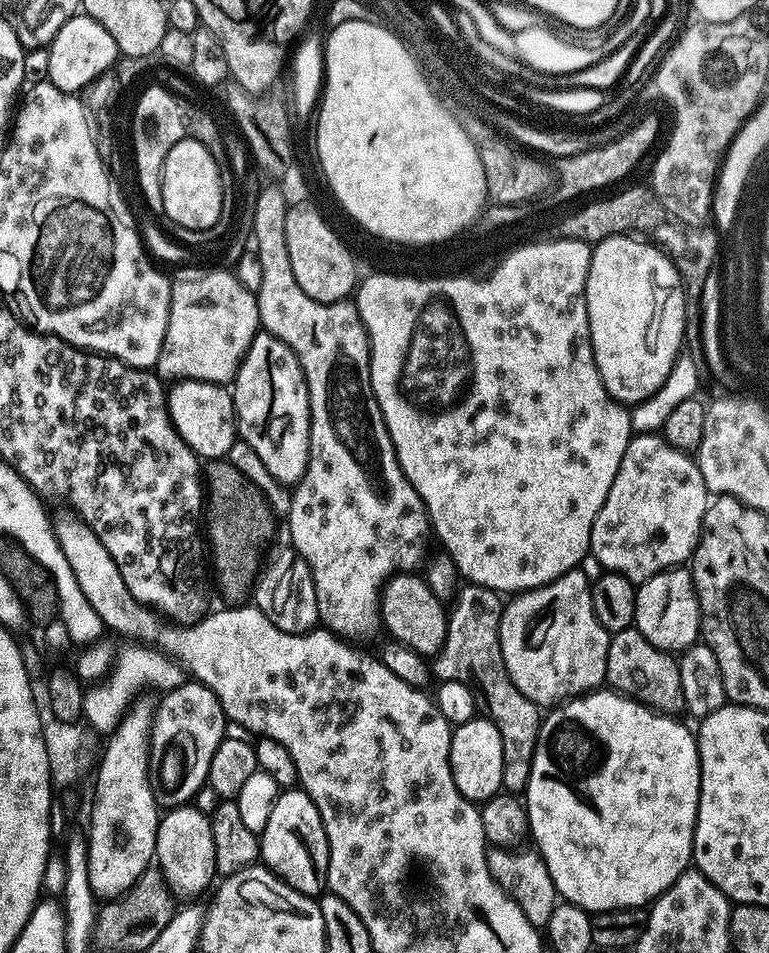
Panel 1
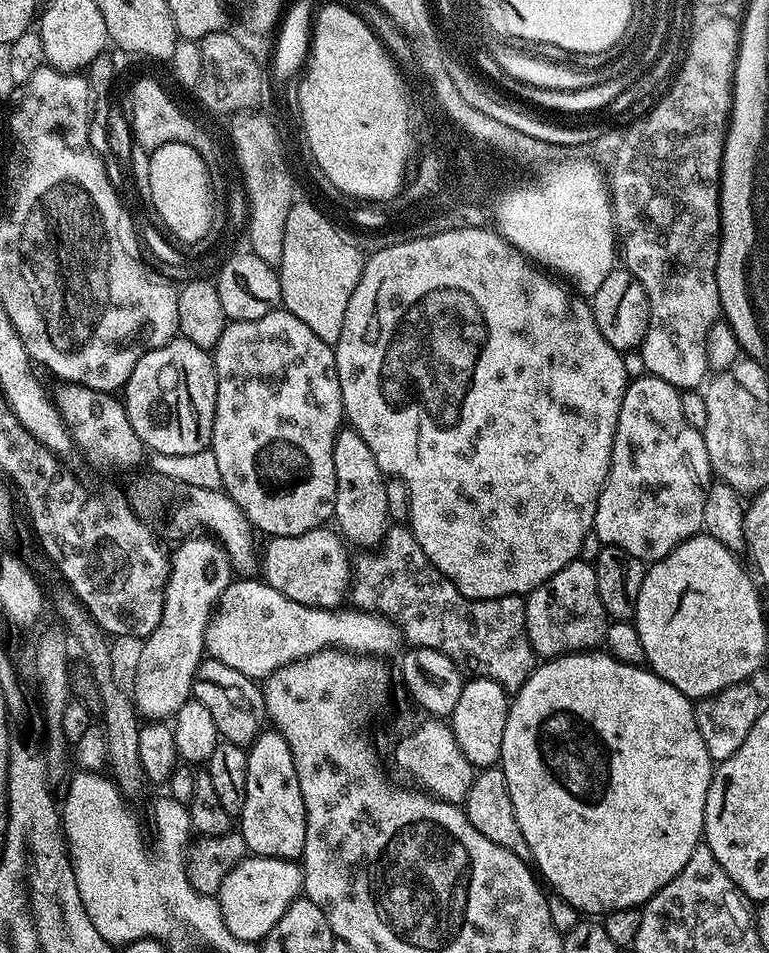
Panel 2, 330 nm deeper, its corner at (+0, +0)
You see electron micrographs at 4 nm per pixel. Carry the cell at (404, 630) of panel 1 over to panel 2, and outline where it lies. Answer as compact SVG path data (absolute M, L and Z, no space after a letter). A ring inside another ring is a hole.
M351 426L341 427L340 433L336 436L334 470L336 471L334 524L339 535L349 545L357 544L360 550L375 549L384 543L390 527L386 502L386 477L381 472L374 454L370 454L370 446L362 442L362 438Z

